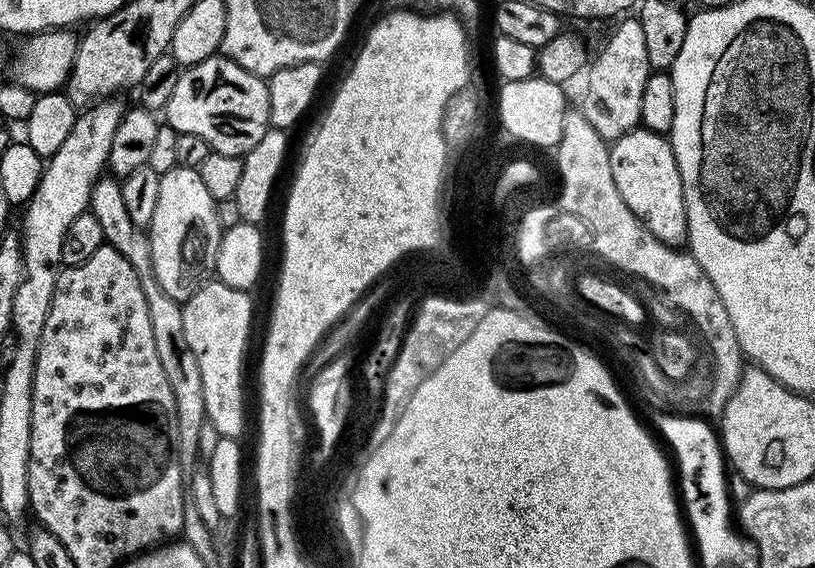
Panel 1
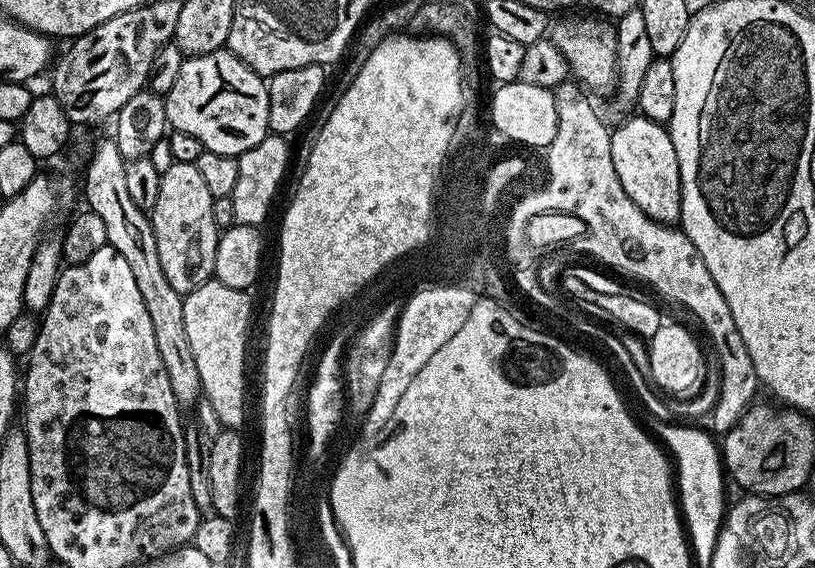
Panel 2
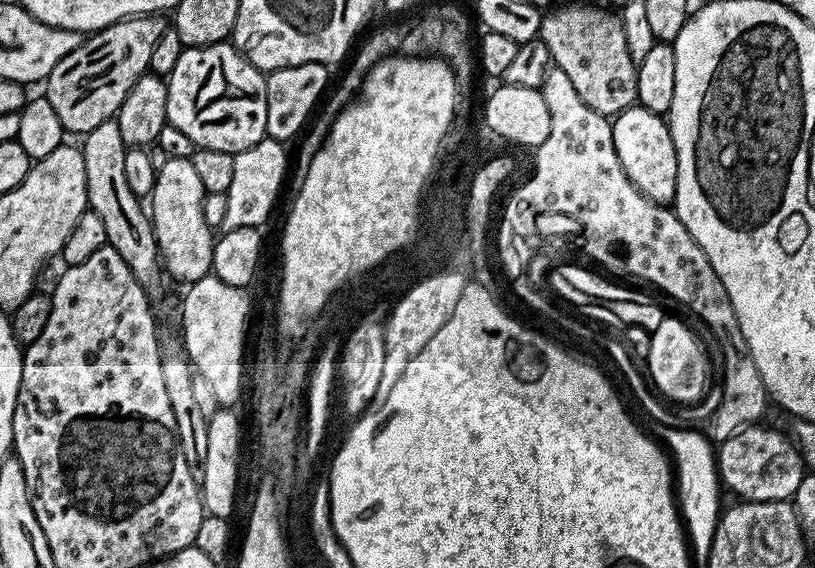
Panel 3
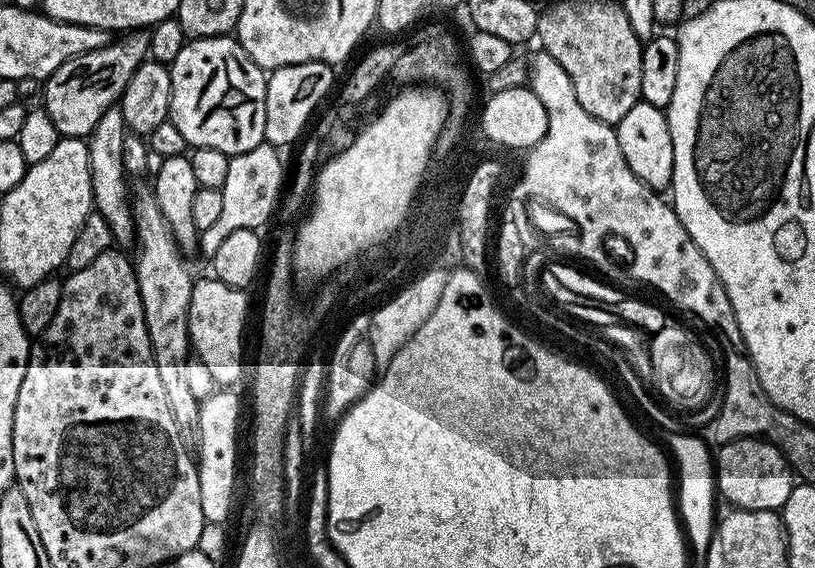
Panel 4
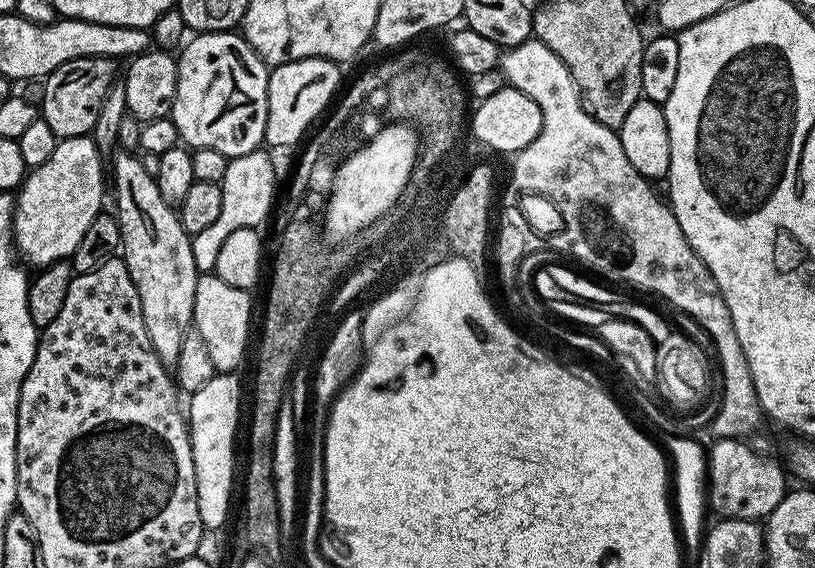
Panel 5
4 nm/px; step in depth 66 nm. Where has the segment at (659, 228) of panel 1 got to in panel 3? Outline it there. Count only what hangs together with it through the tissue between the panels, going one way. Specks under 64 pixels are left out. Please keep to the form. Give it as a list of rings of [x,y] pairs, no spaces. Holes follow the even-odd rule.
[[[631,106],[616,114],[611,125],[614,150],[618,154],[618,162],[622,162],[622,170],[626,170],[626,178],[630,178],[646,198],[656,204],[671,205],[678,186],[678,158],[667,119],[661,113]]]

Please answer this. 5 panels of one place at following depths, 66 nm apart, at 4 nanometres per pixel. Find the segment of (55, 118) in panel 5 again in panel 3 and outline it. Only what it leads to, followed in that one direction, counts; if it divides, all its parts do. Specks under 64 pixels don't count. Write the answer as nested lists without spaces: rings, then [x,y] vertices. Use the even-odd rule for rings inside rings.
[[[153,14],[114,22],[81,39],[80,45],[54,66],[46,81],[46,95],[65,133],[87,134],[115,117],[134,82],[149,71],[150,54],[154,54],[158,38],[166,31],[164,19],[163,15]]]

